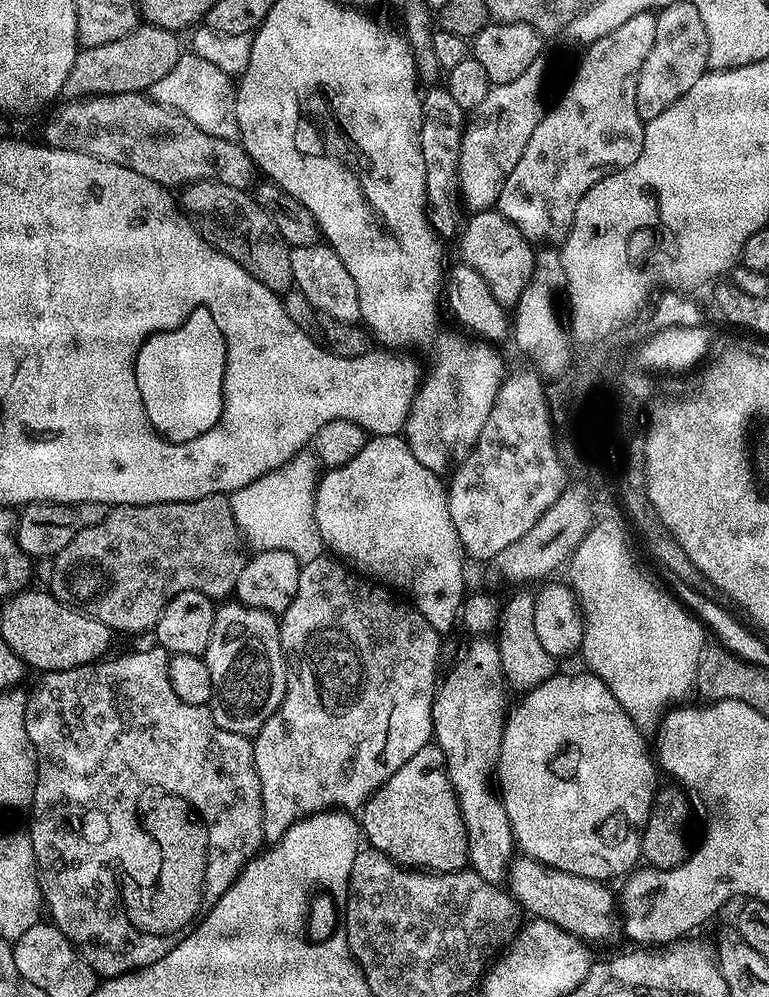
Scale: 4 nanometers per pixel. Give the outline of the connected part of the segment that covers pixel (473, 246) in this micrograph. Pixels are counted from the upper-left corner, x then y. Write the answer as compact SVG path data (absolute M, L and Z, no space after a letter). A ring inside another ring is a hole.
M485 210L467 217L459 233L459 240L459 259L477 273L479 281L488 288L501 308L515 309L518 298L522 298L522 290L526 290L536 265L536 252L522 234L522 230L518 230L518 226L514 226L514 222L506 219L500 211Z

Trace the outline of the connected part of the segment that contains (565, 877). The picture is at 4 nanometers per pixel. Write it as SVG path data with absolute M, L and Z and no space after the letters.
M520 854L511 861L506 884L517 905L523 911L525 908L529 917L554 922L571 936L578 936L585 942L600 940L612 932L614 892L608 889L611 887L607 883L551 868L532 856Z

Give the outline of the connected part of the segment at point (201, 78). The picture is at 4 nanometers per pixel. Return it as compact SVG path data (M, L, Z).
M182 54L178 62L174 62L174 68L168 74L162 74L158 82L154 82L150 89L150 99L155 104L181 112L190 118L190 122L194 122L194 126L198 126L198 130L214 138L236 140L240 135L236 117L236 90L233 77L218 70L218 66L195 54Z

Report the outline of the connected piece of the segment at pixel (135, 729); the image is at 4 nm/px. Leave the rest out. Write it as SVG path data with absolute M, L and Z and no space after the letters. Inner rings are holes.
M159 646L151 647L144 648L141 652L128 652L125 656L114 657L115 655L113 655L101 659L95 664L84 664L82 667L70 670L43 673L38 678L40 680L34 690L29 691L24 703L24 725L36 752L36 782L32 795L28 833L32 835L32 849L36 855L40 894L46 905L47 915L48 912L52 915L49 916L51 923L55 924L58 930L62 930L64 937L76 947L77 954L94 969L97 977L100 978L125 976L127 972L139 972L140 969L150 966L154 962L166 958L166 954L170 954L168 946L162 940L152 940L152 938L134 934L134 930L130 928L130 906L128 906L128 892L148 892L150 890L148 894L154 894L164 886L166 876L170 876L170 872L166 872L166 868L168 868L166 862L170 856L164 850L164 840L166 840L164 826L170 826L170 824L164 824L164 810L160 808L160 804L164 804L164 800L176 800L176 802L184 804L188 818L206 818L206 822L210 826L210 832L204 826L200 828L200 832L204 836L202 858L208 858L210 862L208 862L208 868L204 868L204 872L200 872L200 888L198 888L196 906L194 906L194 912L199 920L204 919L206 913L216 905L220 895L240 877L240 871L248 865L253 856L261 851L262 845L265 843L262 830L262 790L260 789L258 770L254 766L253 741L242 734L222 730L222 726L218 726L218 722L214 722L211 707L182 702L182 698L178 698L178 694L174 694L174 686L170 686L168 677L170 653ZM130 848L138 850L138 852L142 850L146 856L152 854L152 862L146 858L140 858L140 856L132 858Z

